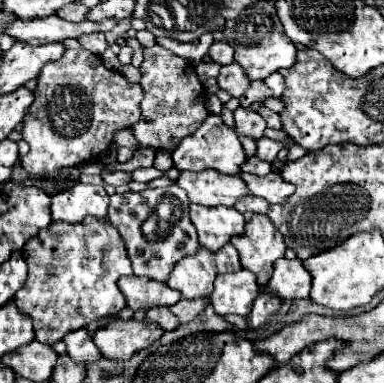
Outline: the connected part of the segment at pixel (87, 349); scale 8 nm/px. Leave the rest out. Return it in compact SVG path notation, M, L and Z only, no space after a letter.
M79 329L79 331L71 331L69 335L65 335L65 345L67 345L67 355L75 361L75 363L83 363L89 365L93 361L97 361L101 355L91 339L91 335L87 333L87 329Z

